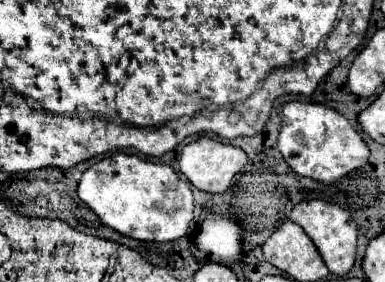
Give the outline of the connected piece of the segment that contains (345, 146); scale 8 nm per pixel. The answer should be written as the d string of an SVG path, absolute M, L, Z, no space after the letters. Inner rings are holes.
M286 103L282 109L282 129L278 137L278 149L284 161L296 175L310 177L314 181L332 185L348 173L364 167L368 161L368 145L362 135L348 123L338 111L320 103Z

